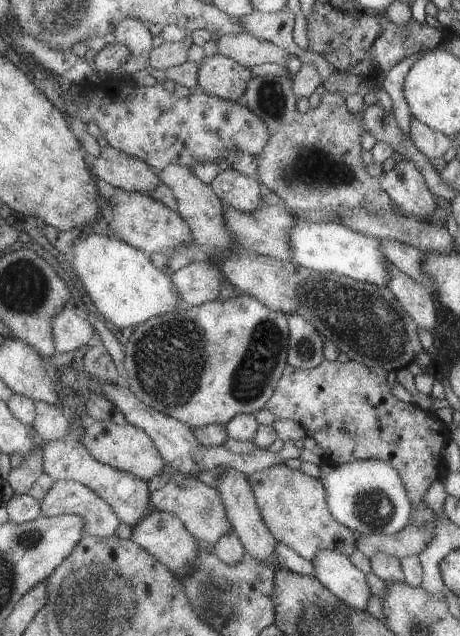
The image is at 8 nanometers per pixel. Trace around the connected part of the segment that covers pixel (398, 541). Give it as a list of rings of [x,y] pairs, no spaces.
[[[438,516],[427,526],[427,531],[418,525],[405,525],[390,535],[357,535],[354,547],[368,559],[375,553],[385,553],[398,559],[418,555],[431,540],[437,521]]]

